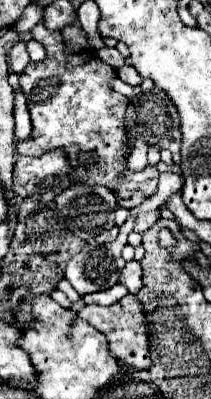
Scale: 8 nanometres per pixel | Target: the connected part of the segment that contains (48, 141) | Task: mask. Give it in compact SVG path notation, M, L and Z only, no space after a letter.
M41 18L41 22L31 30L33 40L37 40L39 44L45 46L47 50L47 58L43 62L29 62L29 66L23 70L19 84L23 94L27 96L27 106L29 106L29 114L31 114L31 122L33 122L33 132L27 140L19 140L17 142L17 152L25 154L25 156L41 156L49 150L55 148L63 148L69 156L71 166L85 166L85 164L93 164L97 162L103 176L103 184L109 188L115 188L115 192L121 198L131 198L135 192L145 192L147 198L151 198L157 190L157 178L159 178L159 170L153 166L147 166L141 172L135 174L127 174L123 180L117 180L117 174L125 172L125 158L127 158L127 134L125 134L125 108L129 104L129 100L121 94L117 94L109 84L113 78L117 78L117 72L105 64L93 50L83 50L83 52L67 52L65 50L65 42L61 32L53 32L49 28L45 28L45 22Z

